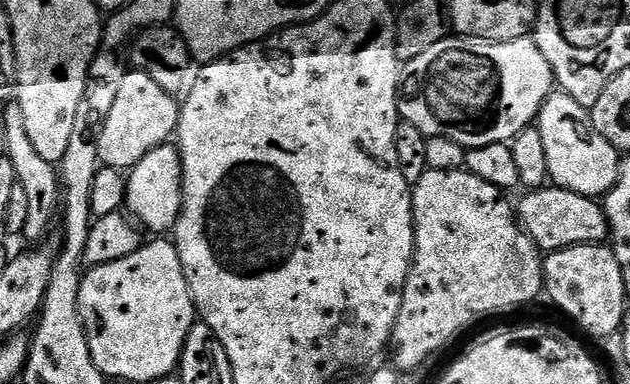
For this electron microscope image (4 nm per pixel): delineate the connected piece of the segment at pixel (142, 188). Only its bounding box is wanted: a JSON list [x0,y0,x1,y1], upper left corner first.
[125,143,182,235]

